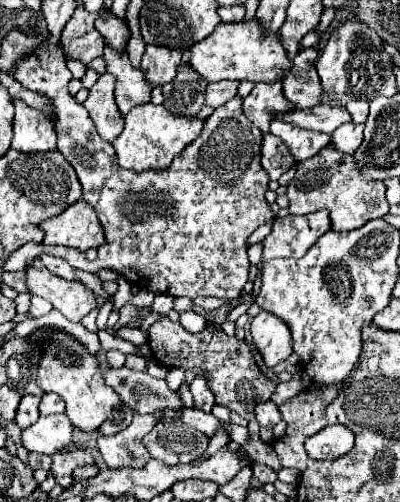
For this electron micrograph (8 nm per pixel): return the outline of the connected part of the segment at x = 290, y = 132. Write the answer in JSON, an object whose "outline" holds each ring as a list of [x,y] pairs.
{"outline":[[[273,120],[271,122],[271,132],[275,136],[279,136],[289,146],[289,150],[295,156],[297,162],[307,160],[307,158],[313,158],[331,140],[323,132],[303,130],[303,128],[297,128],[297,126],[289,124],[289,122],[283,122],[283,120]]]}

